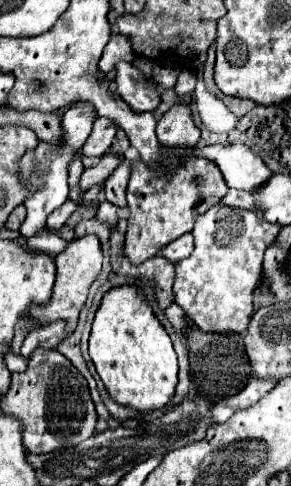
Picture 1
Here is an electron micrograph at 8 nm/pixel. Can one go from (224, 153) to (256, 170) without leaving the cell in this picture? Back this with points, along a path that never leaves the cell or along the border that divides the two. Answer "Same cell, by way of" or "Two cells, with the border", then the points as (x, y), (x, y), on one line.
Same cell, by way of (240, 159)

